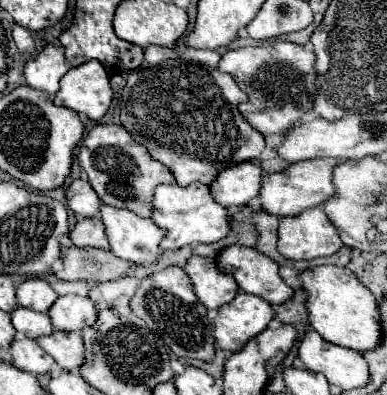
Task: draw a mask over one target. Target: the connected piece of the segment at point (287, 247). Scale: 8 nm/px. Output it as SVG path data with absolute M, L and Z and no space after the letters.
M320 206L308 208L298 216L280 218L278 228L278 252L290 260L312 260L318 256L330 256L342 240Z

